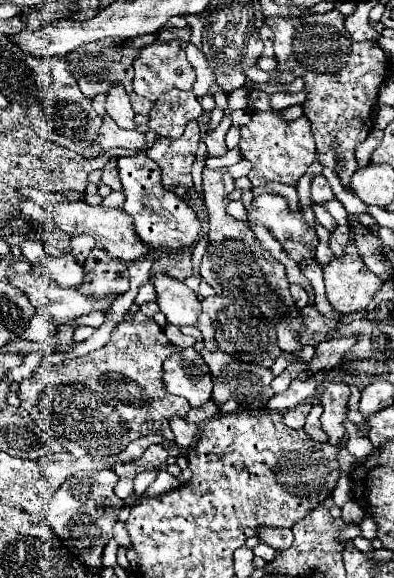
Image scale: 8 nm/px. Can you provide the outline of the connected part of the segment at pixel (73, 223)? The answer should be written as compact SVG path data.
M31 187L19 189L19 195L25 197L25 199L31 199L35 203L39 203L53 217L55 225L61 231L65 231L69 235L89 233L89 235L95 237L97 247L105 247L117 259L133 261L133 259L139 259L141 255L149 253L149 249L145 247L145 243L137 237L137 233L133 229L131 217L123 209L111 209L111 207L103 207L103 205L89 205L85 201L69 201L63 193L43 193L43 191L31 189Z

